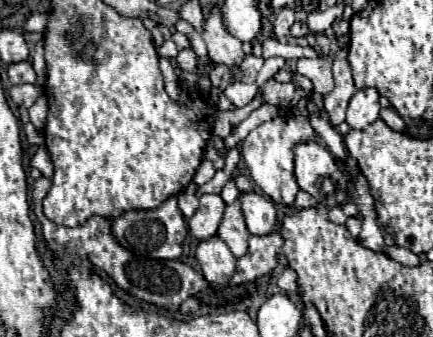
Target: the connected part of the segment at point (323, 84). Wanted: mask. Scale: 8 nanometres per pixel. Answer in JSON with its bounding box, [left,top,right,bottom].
[295,58,333,96]

